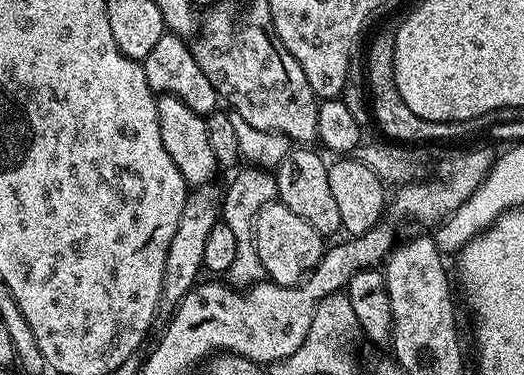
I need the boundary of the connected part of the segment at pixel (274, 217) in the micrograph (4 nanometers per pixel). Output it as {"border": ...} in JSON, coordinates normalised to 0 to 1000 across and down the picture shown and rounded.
{"border":[[[525,536],[504,547],[504,557],[489,568],[485,651],[489,675],[496,675],[506,741],[536,765],[559,765],[615,693],[618,629],[595,611],[595,600],[580,589],[580,579],[557,568],[550,547]]]}

